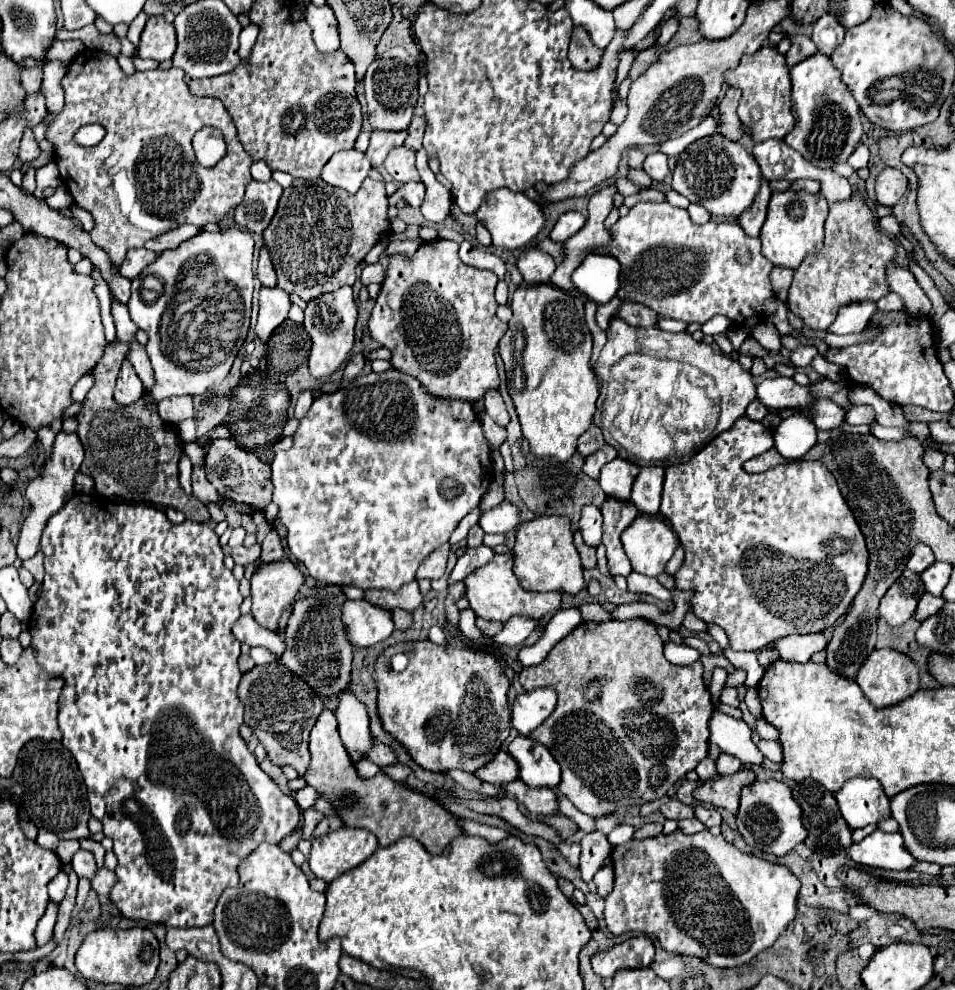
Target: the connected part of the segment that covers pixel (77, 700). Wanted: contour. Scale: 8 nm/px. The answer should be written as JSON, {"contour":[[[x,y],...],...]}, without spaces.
{"contour":[[[75,494],[57,514],[53,514],[47,522],[47,528],[43,532],[43,540],[41,540],[41,550],[45,554],[45,580],[43,580],[43,588],[41,588],[41,594],[35,602],[35,608],[33,608],[33,616],[29,620],[29,632],[33,636],[33,648],[37,650],[37,660],[39,664],[53,676],[61,676],[65,680],[65,686],[63,686],[63,692],[61,692],[61,698],[59,698],[59,726],[61,726],[61,732],[63,732],[63,744],[65,748],[69,748],[69,752],[73,752],[77,764],[79,764],[79,770],[83,774],[83,780],[87,784],[87,794],[89,794],[89,802],[91,802],[91,812],[99,812],[99,814],[93,814],[97,820],[103,822],[103,834],[107,838],[113,840],[113,852],[119,860],[117,868],[115,868],[115,874],[117,874],[117,884],[111,888],[111,894],[109,894],[109,900],[121,910],[123,916],[131,918],[131,920],[141,920],[141,922],[157,922],[157,924],[165,924],[169,928],[189,928],[189,926],[207,926],[213,922],[213,910],[215,910],[215,904],[219,900],[219,896],[223,894],[225,888],[229,886],[237,886],[239,884],[239,864],[249,856],[249,852],[253,852],[261,842],[269,842],[269,844],[279,844],[285,836],[289,836],[297,824],[299,824],[299,818],[301,818],[301,810],[295,802],[295,798],[289,798],[287,794],[283,794],[279,790],[279,786],[259,768],[259,764],[255,762],[255,756],[249,752],[245,740],[239,736],[239,726],[243,724],[243,708],[241,708],[241,702],[237,700],[237,684],[241,680],[241,672],[239,672],[239,666],[237,666],[237,658],[239,658],[239,646],[241,642],[233,636],[231,632],[231,626],[233,626],[233,620],[237,620],[237,614],[239,612],[239,606],[243,602],[243,596],[239,592],[239,582],[235,580],[233,572],[225,568],[223,564],[223,550],[219,546],[219,536],[215,534],[215,530],[207,524],[207,522],[191,522],[191,520],[185,520],[181,524],[171,524],[165,516],[165,512],[157,506],[149,506],[149,504],[115,504],[107,498],[101,498],[97,494]]]}

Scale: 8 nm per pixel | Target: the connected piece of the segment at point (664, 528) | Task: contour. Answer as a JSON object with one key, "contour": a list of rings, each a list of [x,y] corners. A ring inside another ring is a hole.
{"contour":[[[639,514],[625,528],[621,542],[633,570],[653,578],[665,570],[665,564],[679,546],[679,538],[673,528],[665,520],[647,514]]]}

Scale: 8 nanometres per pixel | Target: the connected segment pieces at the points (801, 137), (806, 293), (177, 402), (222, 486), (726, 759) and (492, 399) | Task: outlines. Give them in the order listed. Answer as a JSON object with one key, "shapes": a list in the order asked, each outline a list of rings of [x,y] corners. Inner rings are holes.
{"shapes":[[[[815,52],[813,56],[801,60],[791,68],[791,82],[795,126],[785,136],[785,144],[797,150],[817,168],[831,168],[837,162],[847,162],[847,158],[863,136],[861,112],[851,92],[841,82],[841,74],[831,64],[831,58],[821,52]]],[[[853,194],[841,204],[829,206],[823,248],[815,254],[807,254],[801,266],[795,270],[789,290],[791,310],[803,320],[805,326],[827,330],[833,316],[837,316],[837,308],[861,300],[877,302],[889,292],[885,264],[893,262],[895,248],[895,240],[879,232],[871,210],[863,204],[859,194]]],[[[189,396],[165,398],[157,406],[157,414],[165,424],[179,424],[185,418],[193,418],[193,400]]],[[[217,440],[209,448],[209,456],[205,458],[207,478],[219,492],[219,496],[229,498],[237,504],[249,504],[257,510],[263,510],[271,502],[273,484],[271,484],[271,466],[261,462],[253,452],[243,448],[237,440]]],[[[721,752],[719,758],[717,758],[717,772],[719,772],[719,774],[733,774],[733,772],[737,772],[741,766],[743,766],[741,760],[735,758],[735,756],[731,756],[731,754]]],[[[487,390],[485,396],[485,412],[499,424],[499,426],[507,426],[509,422],[509,414],[507,414],[507,408],[505,408],[505,402],[501,398],[501,394],[497,390]]]]}

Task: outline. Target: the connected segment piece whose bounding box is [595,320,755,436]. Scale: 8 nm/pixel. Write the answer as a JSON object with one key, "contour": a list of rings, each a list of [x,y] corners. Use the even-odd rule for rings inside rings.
{"contour":[[[615,320],[611,324],[611,328],[607,330],[607,344],[603,346],[603,350],[601,350],[601,354],[599,354],[597,362],[595,362],[595,372],[601,376],[601,380],[605,380],[609,376],[609,368],[621,356],[637,352],[637,350],[645,352],[649,356],[675,358],[679,362],[693,364],[693,366],[701,368],[705,374],[711,374],[717,380],[717,388],[721,392],[721,418],[719,418],[719,424],[717,424],[713,436],[717,436],[723,430],[731,428],[737,418],[745,416],[747,406],[755,400],[755,382],[753,382],[751,374],[745,372],[741,368],[741,364],[737,360],[733,360],[731,356],[713,352],[713,348],[707,346],[707,344],[703,344],[703,342],[695,342],[689,332],[677,332],[675,334],[675,332],[665,332],[665,330],[659,330],[659,328],[633,328],[633,326],[625,324],[623,320]]]}

